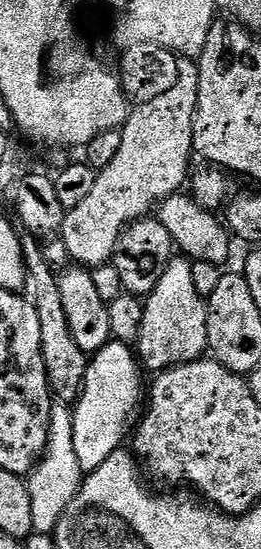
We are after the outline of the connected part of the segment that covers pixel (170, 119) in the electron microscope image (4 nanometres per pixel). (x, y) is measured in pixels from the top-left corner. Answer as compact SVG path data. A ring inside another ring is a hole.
M181 60L178 64L178 80L170 90L141 105L134 105L129 111L129 118L121 127L121 143L119 152L107 168L99 171L95 180L95 188L90 194L75 204L75 208L66 210L65 219L61 225L59 239L66 245L70 259L78 267L92 268L104 266L112 259L121 233L140 218L152 215L155 208L161 205L165 198L178 193L181 186L186 185L190 177L189 161L194 161L193 152L193 118L197 115L197 101L199 100L199 68L193 60Z

